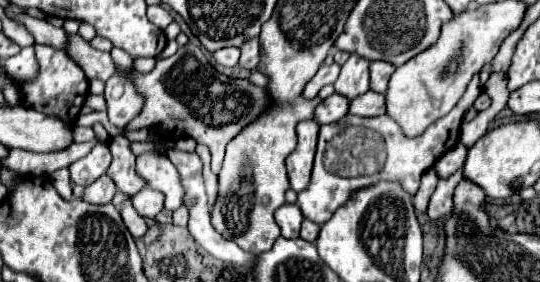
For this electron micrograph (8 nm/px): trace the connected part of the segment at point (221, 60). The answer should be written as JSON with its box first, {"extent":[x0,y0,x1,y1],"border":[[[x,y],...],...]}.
{"extent":[213,48,239,66],"border":[[[223,48],[223,50],[215,52],[213,58],[215,58],[217,64],[221,64],[221,66],[237,66],[239,48]]]}

